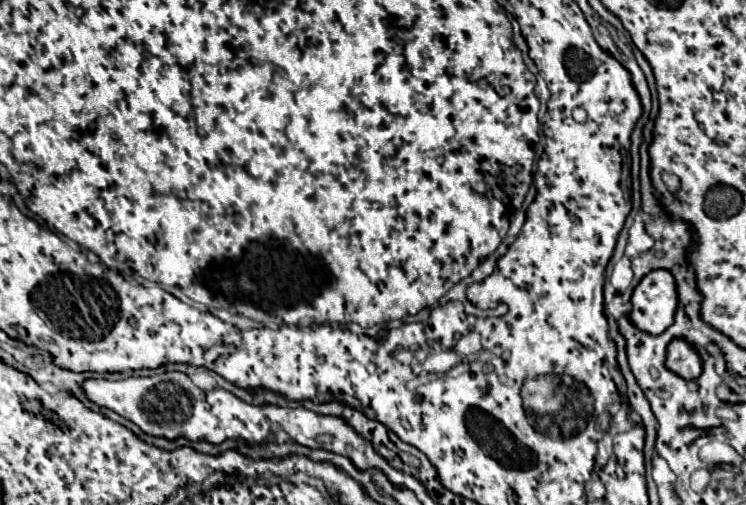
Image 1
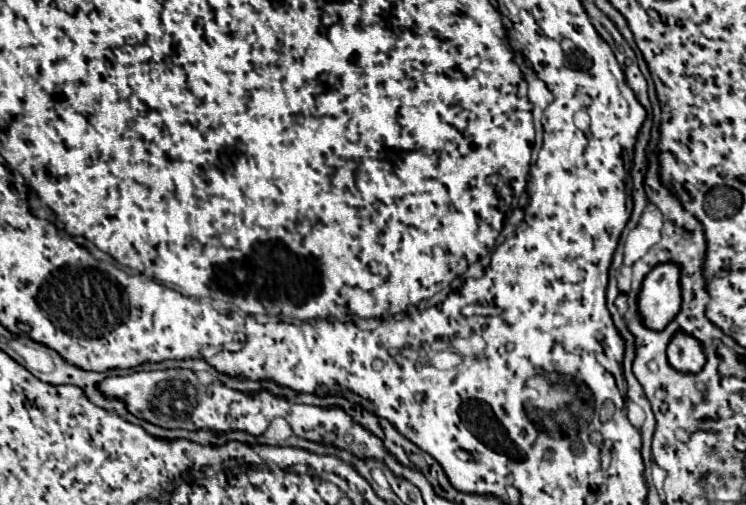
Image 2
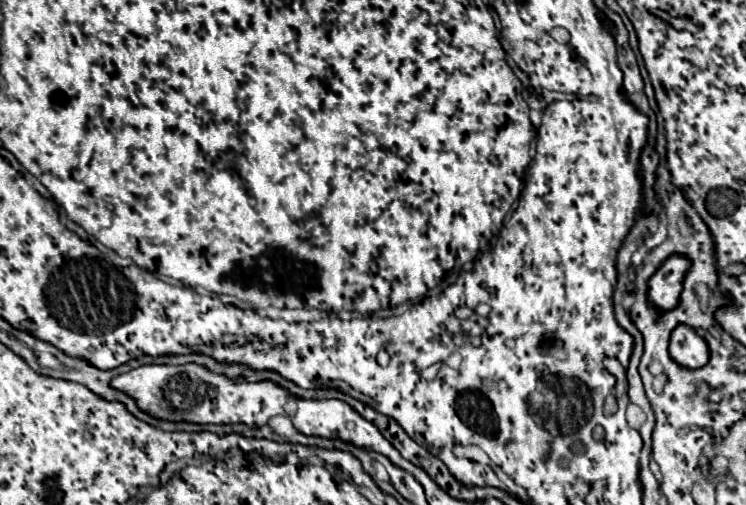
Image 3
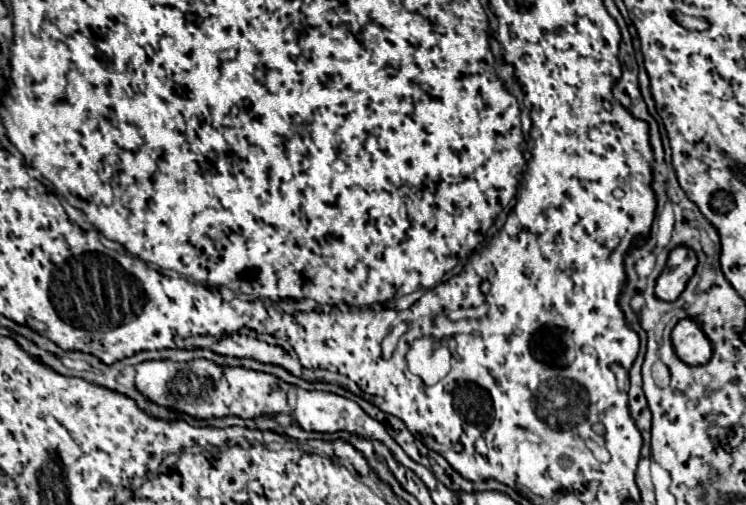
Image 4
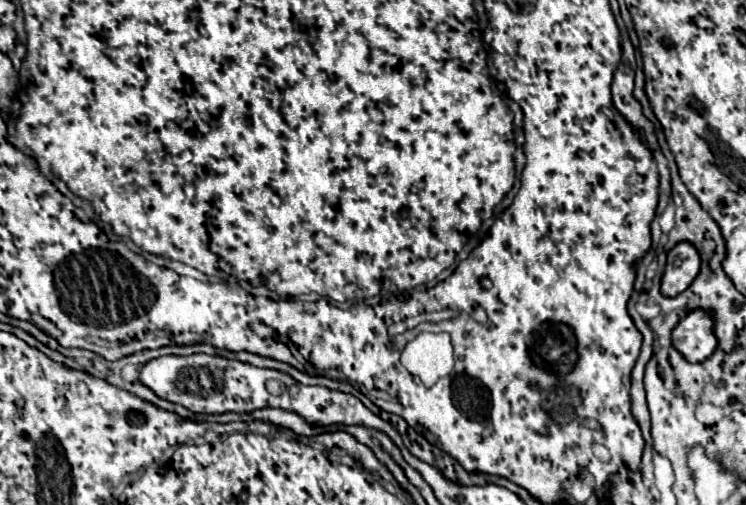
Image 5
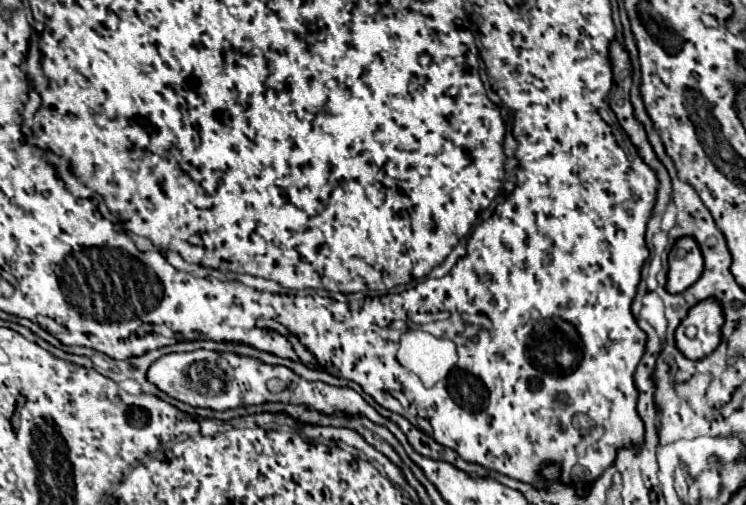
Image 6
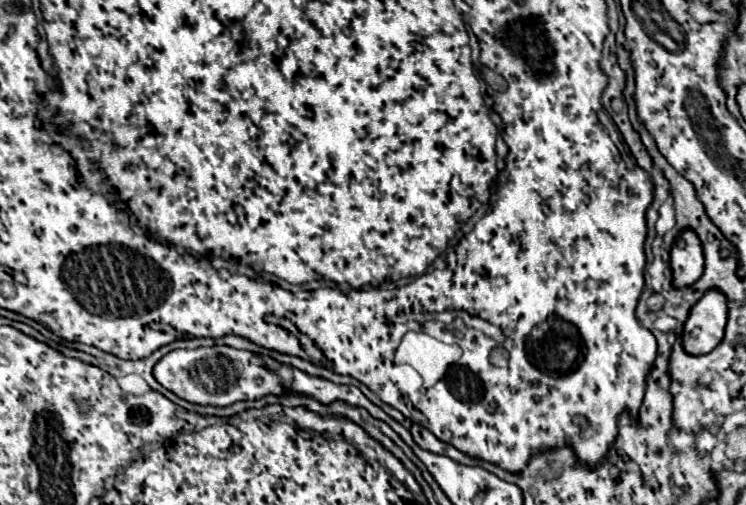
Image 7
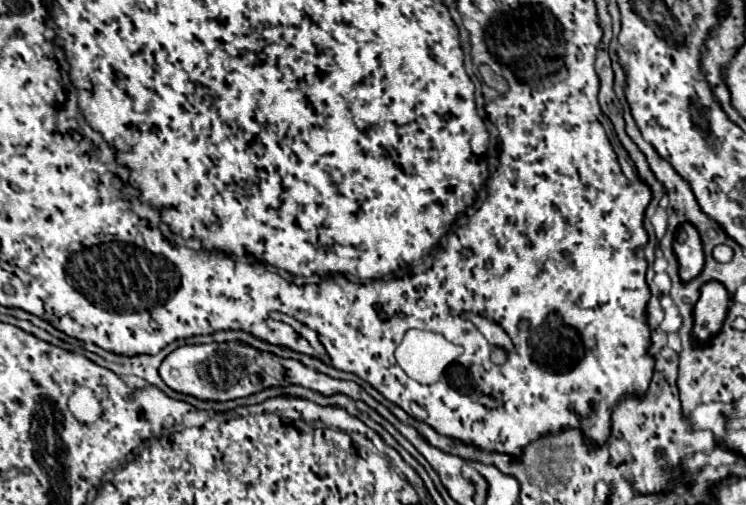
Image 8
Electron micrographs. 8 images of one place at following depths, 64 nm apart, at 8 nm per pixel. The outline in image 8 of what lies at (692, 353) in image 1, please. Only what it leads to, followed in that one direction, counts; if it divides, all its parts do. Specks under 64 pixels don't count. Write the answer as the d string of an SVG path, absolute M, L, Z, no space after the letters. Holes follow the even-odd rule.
M712 280L700 288L700 300L694 306L694 340L706 342L710 336L714 336L728 312L730 296L728 290Z

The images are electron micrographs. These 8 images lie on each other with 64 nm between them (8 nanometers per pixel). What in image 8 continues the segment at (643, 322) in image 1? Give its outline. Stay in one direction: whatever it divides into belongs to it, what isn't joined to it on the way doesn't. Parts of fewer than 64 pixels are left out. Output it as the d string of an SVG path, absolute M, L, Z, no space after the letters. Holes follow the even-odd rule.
M684 222L676 230L674 238L674 254L680 262L680 278L684 282L696 278L702 268L704 268L704 250L702 250L702 240L696 228L692 224Z

